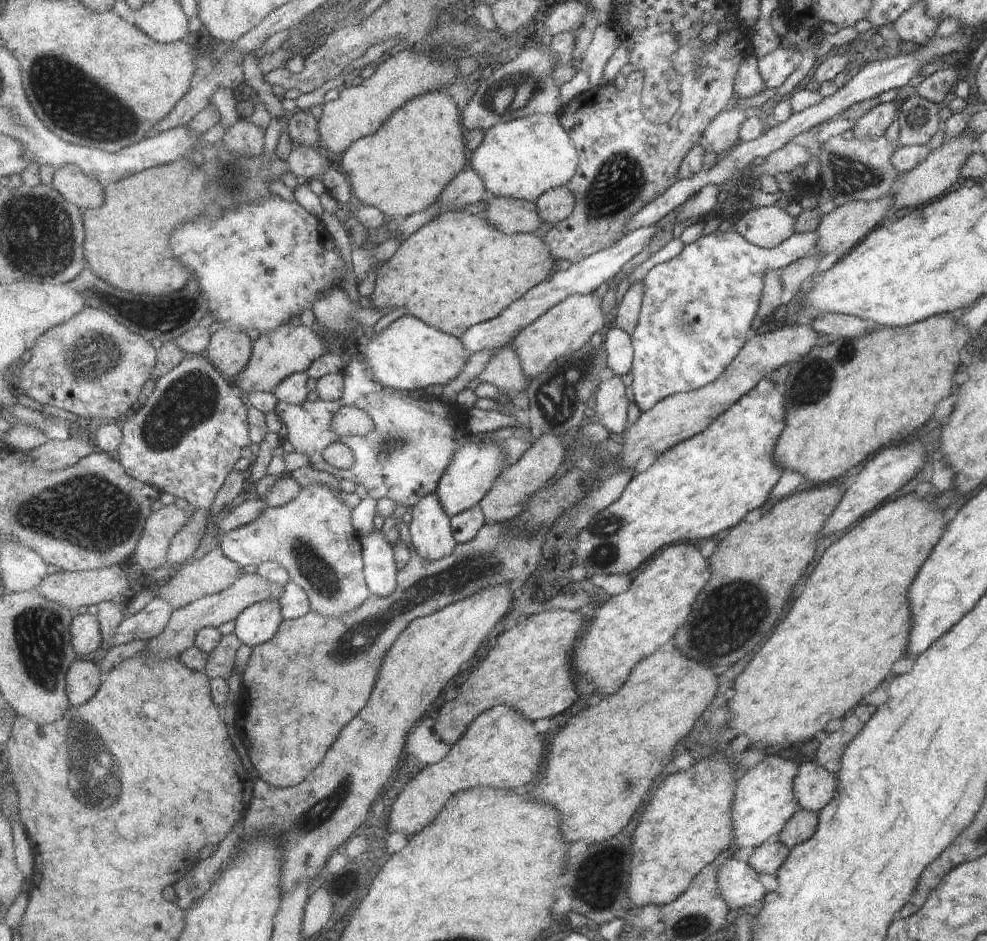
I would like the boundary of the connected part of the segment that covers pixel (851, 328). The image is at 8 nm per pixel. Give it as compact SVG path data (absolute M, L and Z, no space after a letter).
M823 314L815 320L807 322L811 330L817 334L827 334L834 339L837 338L859 338L873 332L873 325L870 321L865 321L855 316L845 314Z

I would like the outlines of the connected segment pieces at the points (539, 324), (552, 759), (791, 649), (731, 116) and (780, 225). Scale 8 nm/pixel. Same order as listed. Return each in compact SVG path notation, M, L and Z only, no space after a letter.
M597 292L574 294L524 328L511 346L521 360L523 372L532 379L547 372L559 358L581 350L593 338L595 332L602 334L606 327L608 328L607 312L603 306L603 298L597 296Z
M669 646L673 650L665 652L665 648L657 651L653 656L648 656L646 659L643 659L631 672L627 684L613 696L607 696L597 708L587 708L583 712L579 712L577 716L571 718L571 722L553 738L551 742L551 752L547 756L547 774L545 778L541 780L541 792L539 792L539 800L537 802L545 802L545 804L551 804L557 808L557 812L561 814L561 832L563 832L563 838L567 842L579 842L579 840L585 840L589 844L601 844L613 836L617 836L633 818L633 814L637 812L637 808L641 808L641 804L645 802L645 798L649 796L649 790L653 788L655 784L655 778L659 778L659 774L663 774L665 766L663 766L663 760L669 758L675 750L675 746L687 736L693 730L695 722L699 720L699 714L705 710L705 706L711 702L713 694L715 694L715 678L711 674L711 670L691 662L691 660L685 660L675 648L677 646Z
M911 494L896 498L889 502L885 502L879 508L871 511L871 514L864 516L862 520L857 522L849 532L843 534L841 538L835 540L831 546L827 546L827 550L823 552L821 560L815 564L815 568L811 570L811 574L807 576L807 580L803 582L803 590L801 594L793 600L787 616L775 626L775 630L771 632L771 636L765 640L763 648L759 648L759 652L755 652L755 656L747 662L747 666L743 668L741 674L735 676L733 680L733 698L727 702L727 712L731 714L727 727L733 730L733 736L745 736L749 740L749 744L763 744L763 746L774 747L788 742L789 745L801 744L807 740L811 740L817 732L825 728L825 724L833 718L841 719L853 707L861 702L865 694L869 694L871 690L875 690L883 678L890 673L891 666L895 660L903 658L907 655L907 644L909 644L909 632L911 632L911 612L909 606L905 604L905 590L907 584L913 580L915 572L919 570L919 566L925 562L925 558L929 556L933 544L939 542L939 538L945 532L947 522L943 519L943 514L937 510L937 506L933 502L925 502L925 500L915 500Z
M735 104L721 111L701 137L704 150L709 150L717 156L726 153L738 141L739 126L748 115L748 110Z
M775 205L759 207L739 214L731 230L757 248L772 249L793 233L795 219Z

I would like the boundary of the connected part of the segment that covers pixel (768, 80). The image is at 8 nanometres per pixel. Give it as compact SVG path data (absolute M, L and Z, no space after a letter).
M777 48L771 53L756 60L756 65L763 82L763 88L778 88L785 79L793 72L796 62L790 58L785 48Z

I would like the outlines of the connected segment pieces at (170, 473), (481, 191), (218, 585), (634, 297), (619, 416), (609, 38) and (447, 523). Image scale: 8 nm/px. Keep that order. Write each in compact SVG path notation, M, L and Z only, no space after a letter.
M188 356L169 374L155 381L153 392L139 410L122 419L123 442L116 457L127 469L127 474L143 484L182 498L195 509L210 510L239 462L241 450L251 446L248 410L246 398L208 358Z
M465 170L455 180L451 181L449 187L446 187L443 192L441 192L441 196L433 206L437 208L437 216L433 218L433 220L437 220L437 218L441 218L443 214L447 214L447 212L463 212L465 206L469 206L471 204L475 204L475 202L481 202L483 200L483 196L485 196L485 192L488 190L485 188L485 182L483 182L483 178L475 172L475 170Z
M220 546L212 548L203 558L194 558L181 566L177 574L160 587L159 598L167 598L174 609L180 609L188 604L193 604L200 598L214 595L235 584L243 573L242 567L229 560Z
M643 280L630 286L618 305L615 326L622 328L630 335L635 332L641 314L644 296L645 285L643 284Z
M614 375L602 382L595 394L594 412L599 423L609 432L621 434L629 425L629 402L632 397L630 388L623 384L620 376Z
M606 24L600 25L594 30L593 41L588 46L583 60L583 66L591 80L591 88L597 88L606 83L605 68L611 57L615 56L620 44L617 32Z
M437 493L425 496L413 507L409 532L412 539L412 550L417 550L429 562L443 560L451 556L458 547L453 530L452 518L443 510Z

